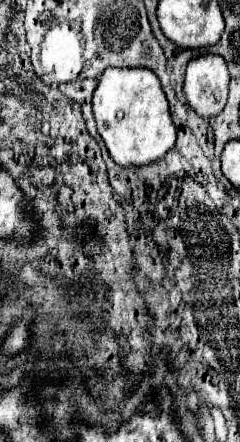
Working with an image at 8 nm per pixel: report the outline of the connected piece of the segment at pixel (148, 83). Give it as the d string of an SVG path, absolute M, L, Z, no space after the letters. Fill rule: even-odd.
M107 67L93 93L93 115L109 155L123 167L147 165L175 147L177 129L169 115L169 103L159 79L147 67Z

